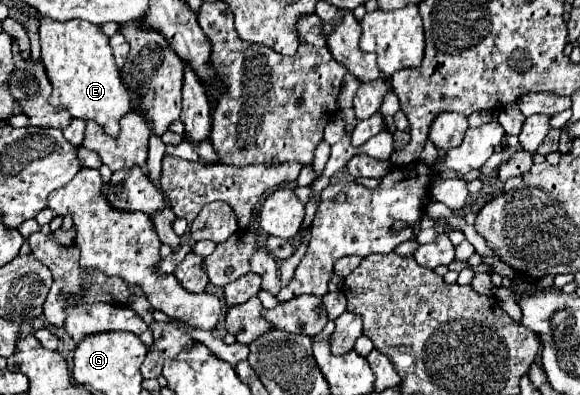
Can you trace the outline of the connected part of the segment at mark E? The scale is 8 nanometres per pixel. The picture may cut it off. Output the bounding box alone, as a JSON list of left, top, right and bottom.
[40,21,132,137]

